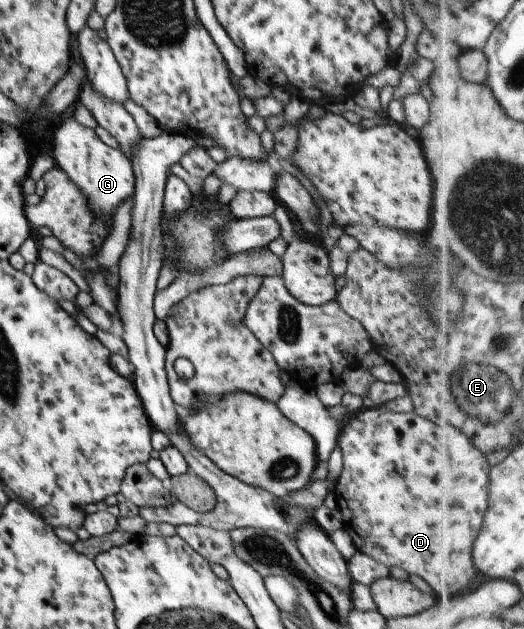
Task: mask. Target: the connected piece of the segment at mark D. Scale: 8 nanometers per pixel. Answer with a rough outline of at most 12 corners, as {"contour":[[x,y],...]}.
{"contour":[[361,408],[333,492],[357,551],[435,598],[473,588],[486,452]]}

